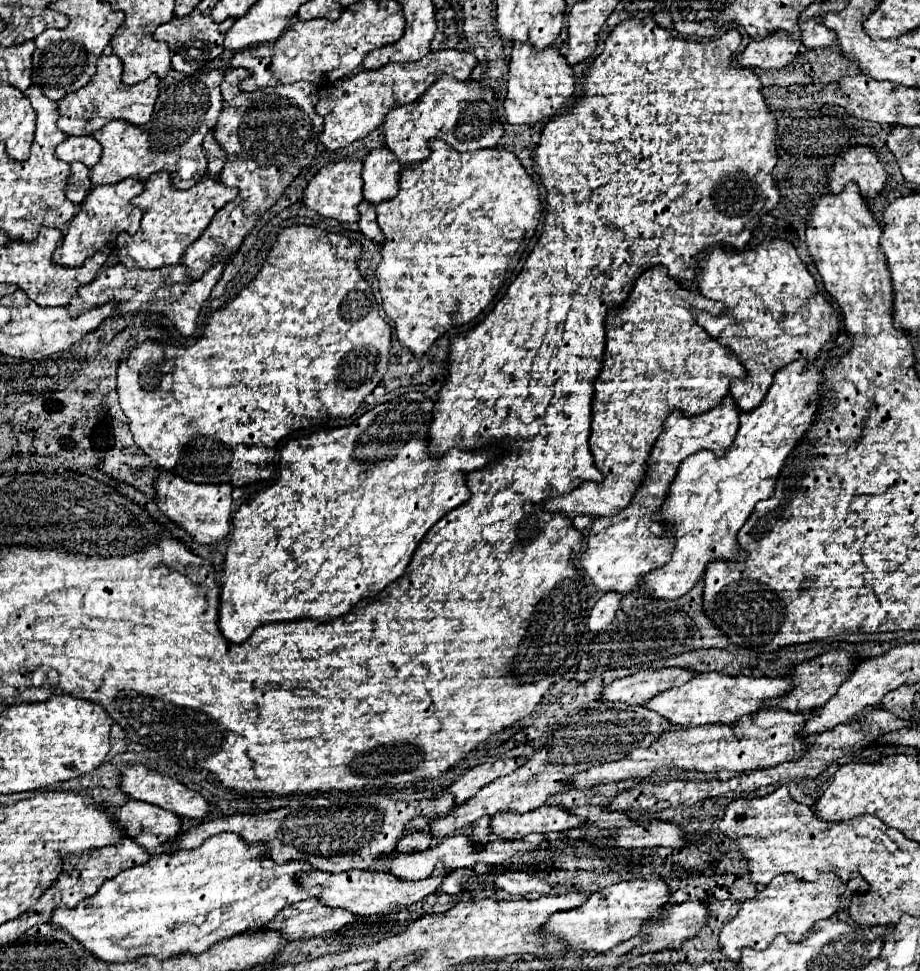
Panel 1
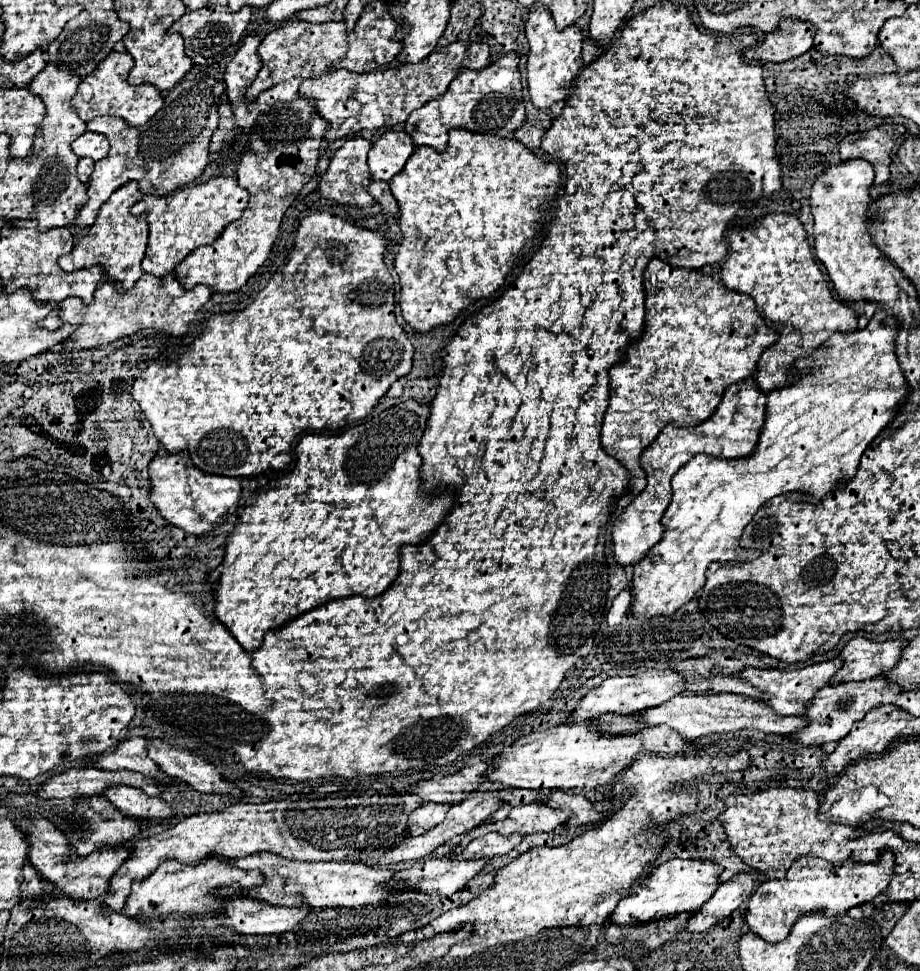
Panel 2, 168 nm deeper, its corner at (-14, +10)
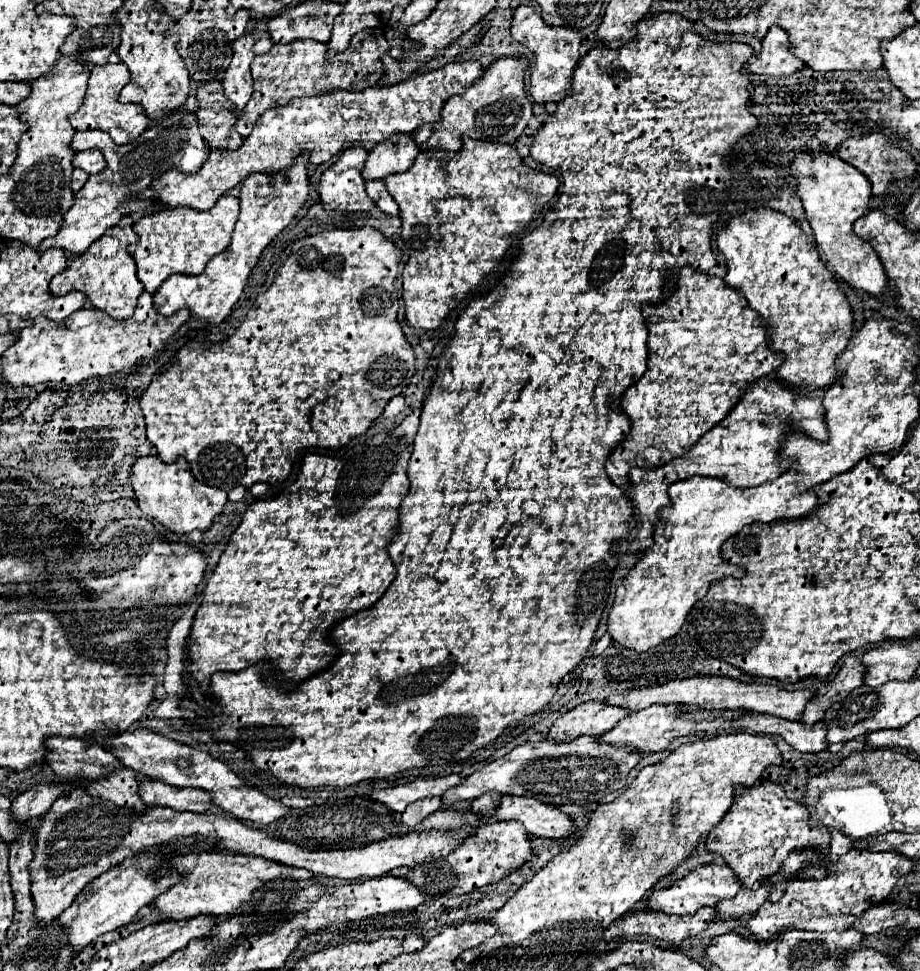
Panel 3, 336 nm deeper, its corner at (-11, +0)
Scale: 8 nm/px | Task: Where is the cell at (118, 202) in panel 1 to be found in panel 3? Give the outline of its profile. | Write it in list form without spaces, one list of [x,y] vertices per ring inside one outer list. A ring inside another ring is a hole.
[[[127,214],[119,220],[115,228],[107,230],[103,238],[95,240],[85,254],[75,258],[69,268],[55,274],[55,278],[49,284],[51,294],[63,296],[71,290],[79,290],[91,300],[95,308],[105,310],[115,320],[129,318],[135,310],[139,294],[143,292],[143,284],[137,280],[137,266],[135,266],[133,254],[129,252],[129,244],[133,244],[135,240],[137,240],[137,234],[133,232],[133,218]]]

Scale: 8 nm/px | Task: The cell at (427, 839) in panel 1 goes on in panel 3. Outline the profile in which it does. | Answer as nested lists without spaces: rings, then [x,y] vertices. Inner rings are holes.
[[[425,798],[425,800],[413,802],[401,814],[401,822],[405,826],[409,826],[409,828],[415,828],[415,826],[419,826],[419,822],[423,822],[423,818],[435,814],[439,808],[441,808],[441,800],[439,798]]]

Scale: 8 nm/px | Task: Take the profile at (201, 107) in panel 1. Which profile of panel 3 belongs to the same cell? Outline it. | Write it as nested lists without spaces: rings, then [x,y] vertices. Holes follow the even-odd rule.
[[[179,108],[167,114],[163,122],[153,122],[131,144],[119,146],[103,130],[83,130],[83,132],[75,132],[71,146],[75,152],[85,148],[99,148],[101,154],[105,156],[107,166],[99,174],[89,176],[85,186],[75,194],[73,206],[63,214],[63,226],[59,234],[53,238],[47,238],[43,246],[39,246],[39,250],[63,248],[73,254],[83,254],[97,238],[105,234],[105,230],[115,226],[123,214],[157,210],[157,204],[153,200],[137,198],[137,194],[147,190],[153,180],[161,178],[167,170],[179,170],[183,174],[199,172],[211,152],[199,132],[197,116],[187,108]]]

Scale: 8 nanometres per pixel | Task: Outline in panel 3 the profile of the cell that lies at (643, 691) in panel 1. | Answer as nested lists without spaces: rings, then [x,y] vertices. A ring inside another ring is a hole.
[[[589,700],[573,710],[565,712],[549,728],[547,738],[553,742],[569,742],[577,736],[603,736],[615,722],[627,718],[629,710],[619,710],[619,706],[607,706],[603,700]]]

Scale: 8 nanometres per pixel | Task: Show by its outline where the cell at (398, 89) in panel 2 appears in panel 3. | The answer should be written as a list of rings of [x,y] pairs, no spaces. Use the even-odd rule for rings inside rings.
[[[479,60],[449,62],[439,70],[417,72],[393,86],[373,86],[367,90],[331,90],[331,94],[293,98],[287,106],[271,108],[255,122],[253,132],[237,150],[211,150],[203,168],[195,174],[169,170],[151,184],[139,198],[153,198],[169,208],[189,206],[209,210],[217,198],[245,180],[253,172],[279,172],[289,168],[303,150],[311,152],[313,164],[323,164],[351,142],[379,144],[391,134],[411,134],[425,122],[437,122],[445,100],[467,92],[483,74]]]

